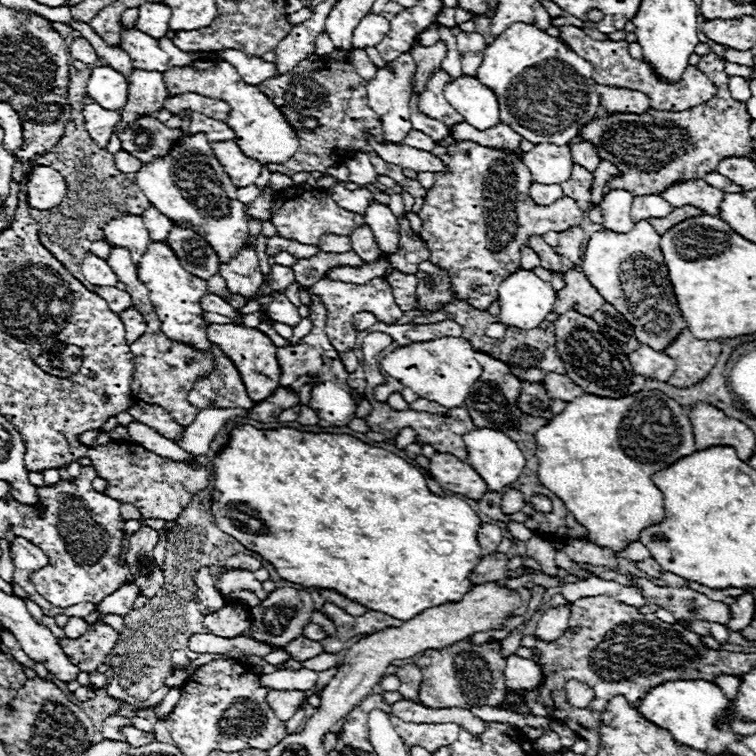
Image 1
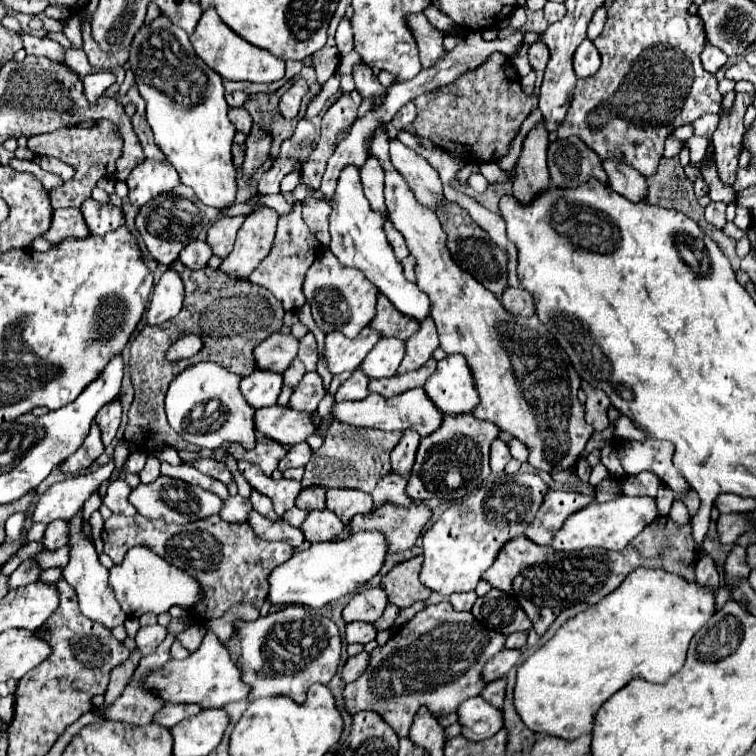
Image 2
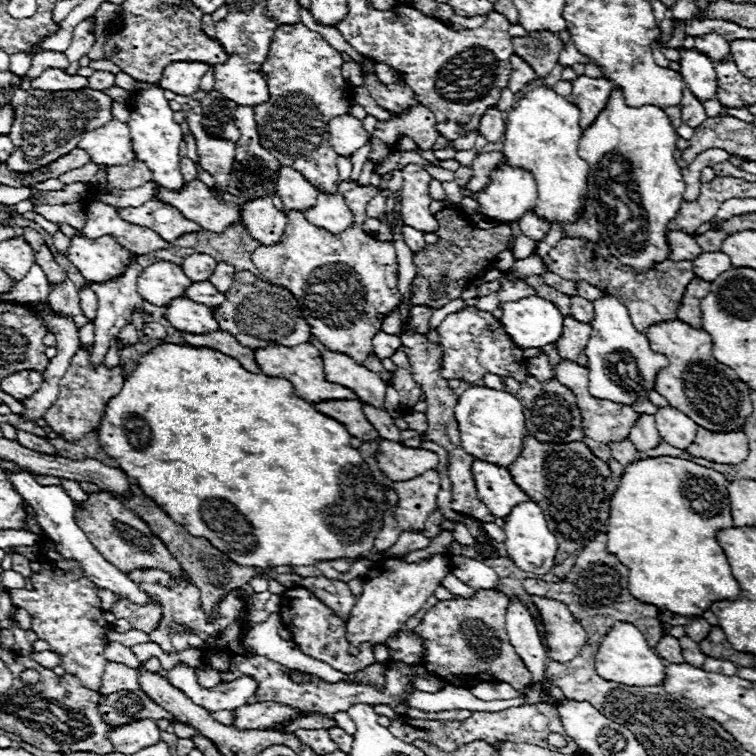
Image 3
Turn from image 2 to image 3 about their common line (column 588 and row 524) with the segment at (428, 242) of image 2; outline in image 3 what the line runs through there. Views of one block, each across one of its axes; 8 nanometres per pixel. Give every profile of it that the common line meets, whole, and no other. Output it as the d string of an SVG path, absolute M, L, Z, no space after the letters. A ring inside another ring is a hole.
M434 510L434 512L430 514L430 518L426 520L424 530L422 530L420 534L424 534L426 538L434 538L434 536L438 536L438 534L442 532L442 528L440 528L440 520L444 520L442 514L440 514L440 510Z

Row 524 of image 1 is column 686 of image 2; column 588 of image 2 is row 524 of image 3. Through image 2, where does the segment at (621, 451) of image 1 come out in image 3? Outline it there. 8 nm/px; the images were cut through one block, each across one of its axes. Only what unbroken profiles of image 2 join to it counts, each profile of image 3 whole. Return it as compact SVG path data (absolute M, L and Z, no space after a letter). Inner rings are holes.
M674 456L638 458L624 466L614 500L610 498L606 550L628 568L628 590L634 598L680 616L702 616L712 602L734 600L740 594L728 558L714 538L716 530L734 526L726 486L728 480L720 472ZM634 468L642 474L634 474Z

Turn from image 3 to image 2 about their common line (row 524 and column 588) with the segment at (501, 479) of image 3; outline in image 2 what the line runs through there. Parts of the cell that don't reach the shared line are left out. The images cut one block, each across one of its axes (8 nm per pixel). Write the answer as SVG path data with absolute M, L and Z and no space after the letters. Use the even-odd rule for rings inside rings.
M548 490L538 510L538 516L534 516L534 522L530 522L524 536L538 546L550 546L552 536L562 528L564 520L588 504L590 504L588 496L576 492Z

